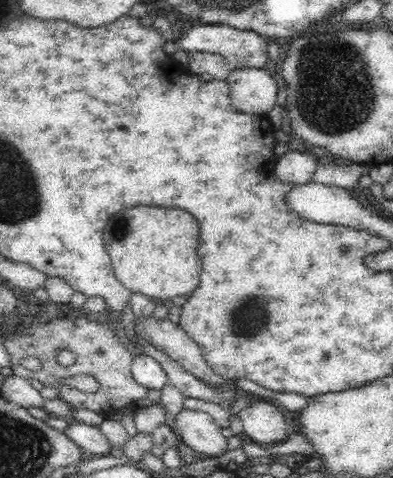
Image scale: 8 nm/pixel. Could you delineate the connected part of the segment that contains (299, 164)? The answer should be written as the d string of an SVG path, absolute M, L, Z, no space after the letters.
M289 150L280 156L274 166L278 179L288 183L308 183L316 171L316 160L305 151Z

